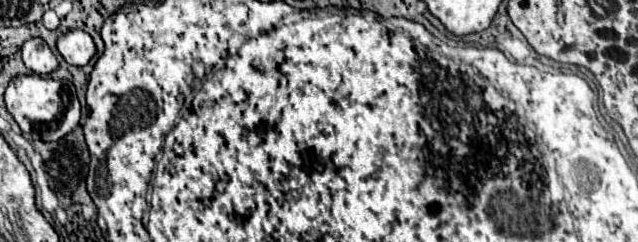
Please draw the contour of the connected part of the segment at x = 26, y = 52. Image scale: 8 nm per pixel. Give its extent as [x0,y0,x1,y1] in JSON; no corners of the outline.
[21,39,59,75]

